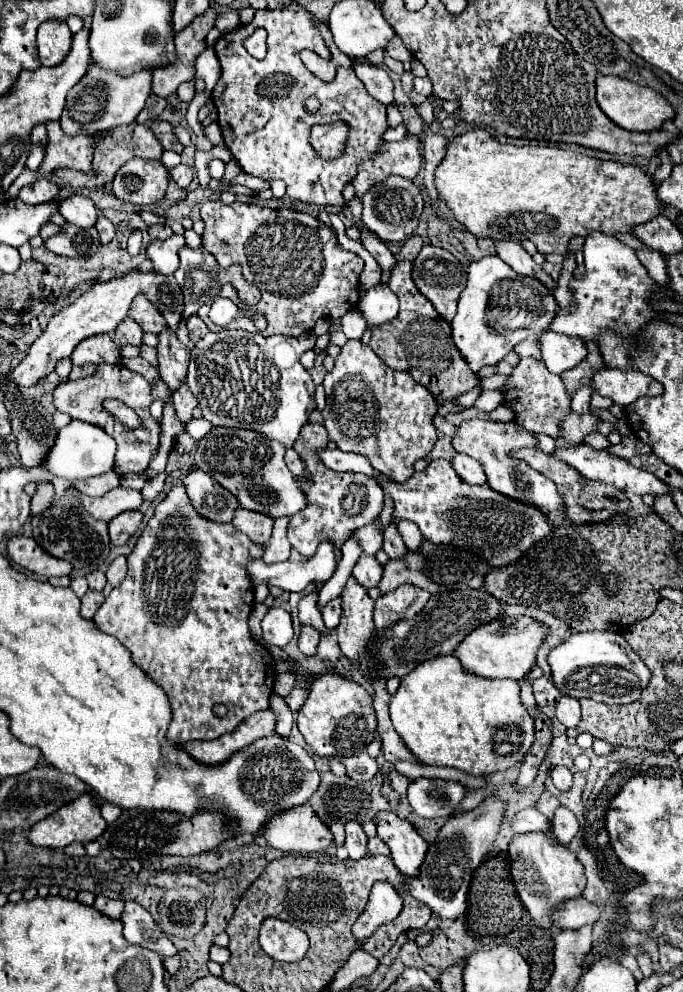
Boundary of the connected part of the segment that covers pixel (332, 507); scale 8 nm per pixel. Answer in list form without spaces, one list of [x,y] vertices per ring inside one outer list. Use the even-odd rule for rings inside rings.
[[[306,422],[306,426],[298,436],[298,442],[294,444],[294,450],[300,454],[306,472],[310,474],[310,480],[296,478],[302,492],[306,492],[308,504],[306,508],[302,508],[302,512],[290,516],[290,526],[288,526],[288,540],[292,548],[296,548],[302,556],[312,556],[316,552],[316,546],[324,540],[342,544],[350,536],[350,532],[372,522],[384,506],[384,492],[376,482],[376,478],[364,474],[350,474],[350,472],[342,474],[326,468],[318,460],[318,450],[322,448],[328,448],[328,434],[324,426]]]

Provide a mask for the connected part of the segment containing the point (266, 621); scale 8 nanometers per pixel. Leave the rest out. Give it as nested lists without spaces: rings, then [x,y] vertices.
[[[270,608],[262,618],[262,640],[266,648],[284,648],[294,636],[292,618],[284,608]]]

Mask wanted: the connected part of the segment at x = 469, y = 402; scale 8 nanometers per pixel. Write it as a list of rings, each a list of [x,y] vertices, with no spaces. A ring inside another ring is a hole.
[[[476,386],[472,392],[462,394],[454,400],[450,400],[450,402],[452,402],[452,404],[460,404],[460,406],[470,408],[470,406],[474,406],[474,400],[476,400],[478,396],[480,396],[480,386]]]

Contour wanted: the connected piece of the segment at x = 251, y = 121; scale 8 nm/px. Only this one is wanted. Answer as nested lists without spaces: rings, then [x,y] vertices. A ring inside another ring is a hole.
[[[302,6],[256,10],[250,24],[224,34],[216,42],[222,76],[212,92],[218,110],[218,124],[228,150],[244,172],[268,182],[284,180],[286,194],[294,200],[344,208],[348,204],[342,196],[344,186],[354,180],[358,165],[370,158],[370,154],[376,154],[384,144],[382,136],[388,130],[386,106],[368,94],[350,68],[338,66],[334,82],[316,78],[300,60],[300,52],[304,48],[314,50],[326,60],[332,58],[318,28],[310,20],[310,12]],[[256,28],[264,28],[268,32],[268,54],[264,60],[256,60],[244,48],[244,40]],[[312,96],[320,100],[320,108],[316,112],[306,110],[306,100]],[[332,120],[346,120],[350,124],[350,140],[346,152],[338,160],[328,162],[310,146],[310,126]]]

